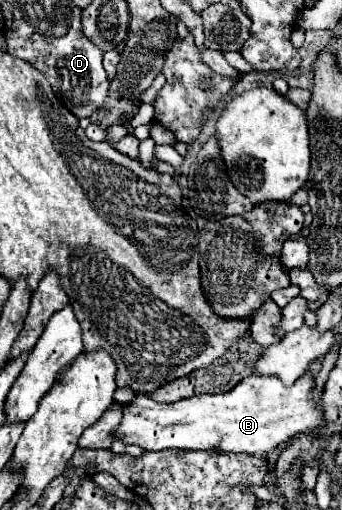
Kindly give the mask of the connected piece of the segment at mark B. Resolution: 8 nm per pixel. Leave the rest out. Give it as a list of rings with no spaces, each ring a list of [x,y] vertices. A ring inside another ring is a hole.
[[[311,372],[303,374],[295,384],[283,386],[275,376],[247,376],[233,390],[223,394],[197,394],[177,400],[173,404],[155,402],[149,396],[135,396],[123,408],[123,420],[117,428],[117,436],[125,444],[137,444],[143,450],[221,450],[221,452],[245,452],[245,454],[269,454],[273,448],[287,442],[289,436],[299,432],[313,432],[323,426],[323,402],[315,400],[315,378]]]

